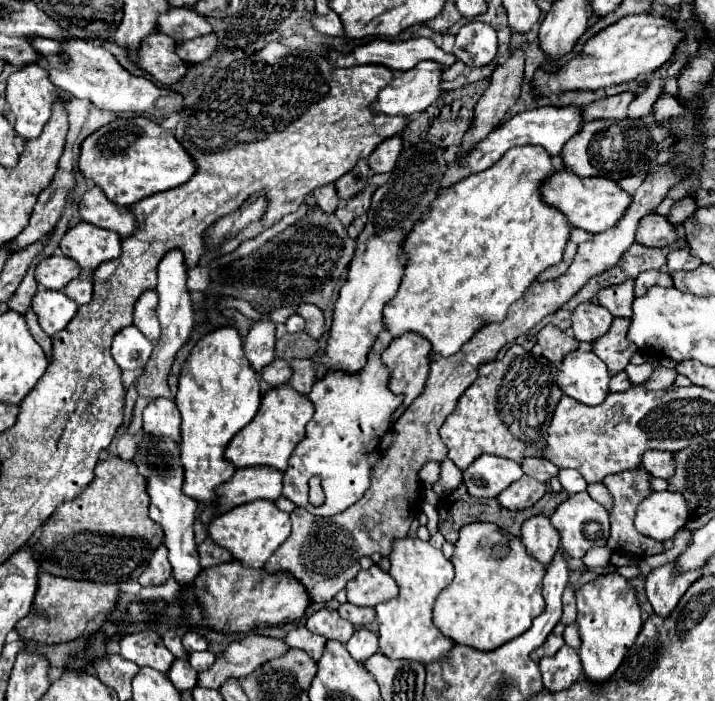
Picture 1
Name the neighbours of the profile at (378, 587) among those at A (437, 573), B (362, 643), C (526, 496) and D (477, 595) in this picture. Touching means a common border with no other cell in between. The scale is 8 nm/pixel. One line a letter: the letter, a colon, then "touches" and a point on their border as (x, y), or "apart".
A: touches (397, 587)
B: apart
C: apart
D: apart

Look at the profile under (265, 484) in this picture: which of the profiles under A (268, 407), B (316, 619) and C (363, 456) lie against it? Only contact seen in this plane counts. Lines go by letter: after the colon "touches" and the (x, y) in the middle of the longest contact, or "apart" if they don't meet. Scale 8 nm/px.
A: touches (261, 465)
B: apart
C: touches (283, 482)

